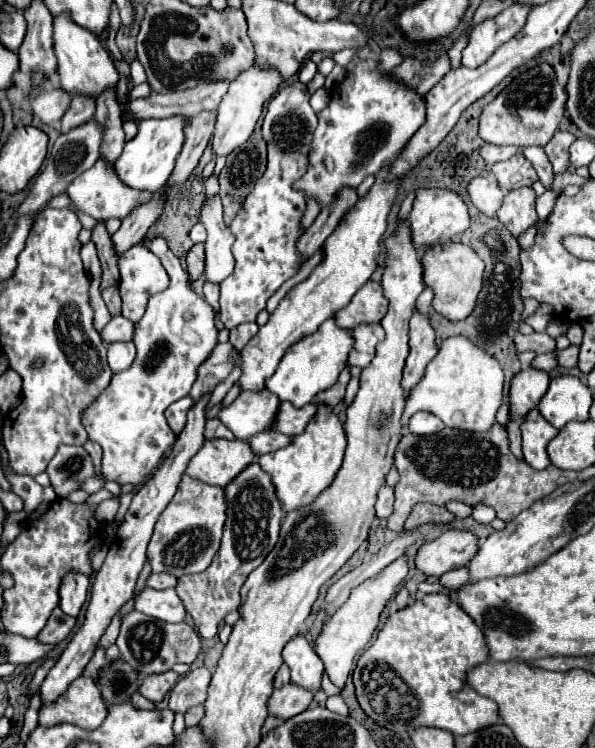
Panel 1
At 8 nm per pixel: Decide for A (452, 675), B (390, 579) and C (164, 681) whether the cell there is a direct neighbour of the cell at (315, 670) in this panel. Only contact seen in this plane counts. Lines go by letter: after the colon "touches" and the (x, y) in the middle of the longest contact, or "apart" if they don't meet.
A: apart
B: touches (318, 656)
C: apart

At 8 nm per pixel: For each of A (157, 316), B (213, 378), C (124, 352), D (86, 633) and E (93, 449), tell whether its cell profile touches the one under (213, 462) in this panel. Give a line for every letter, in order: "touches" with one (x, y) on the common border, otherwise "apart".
A: apart
B: apart
C: apart
D: touches (193, 456)
E: apart

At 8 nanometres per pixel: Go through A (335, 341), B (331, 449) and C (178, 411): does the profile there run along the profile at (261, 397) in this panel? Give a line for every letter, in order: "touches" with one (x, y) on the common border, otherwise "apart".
A: touches (273, 393)
B: apart
C: apart

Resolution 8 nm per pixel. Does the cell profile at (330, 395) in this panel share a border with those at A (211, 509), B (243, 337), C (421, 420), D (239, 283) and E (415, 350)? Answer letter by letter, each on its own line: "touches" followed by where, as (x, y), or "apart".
A: apart
B: apart
C: apart
D: apart
E: apart

